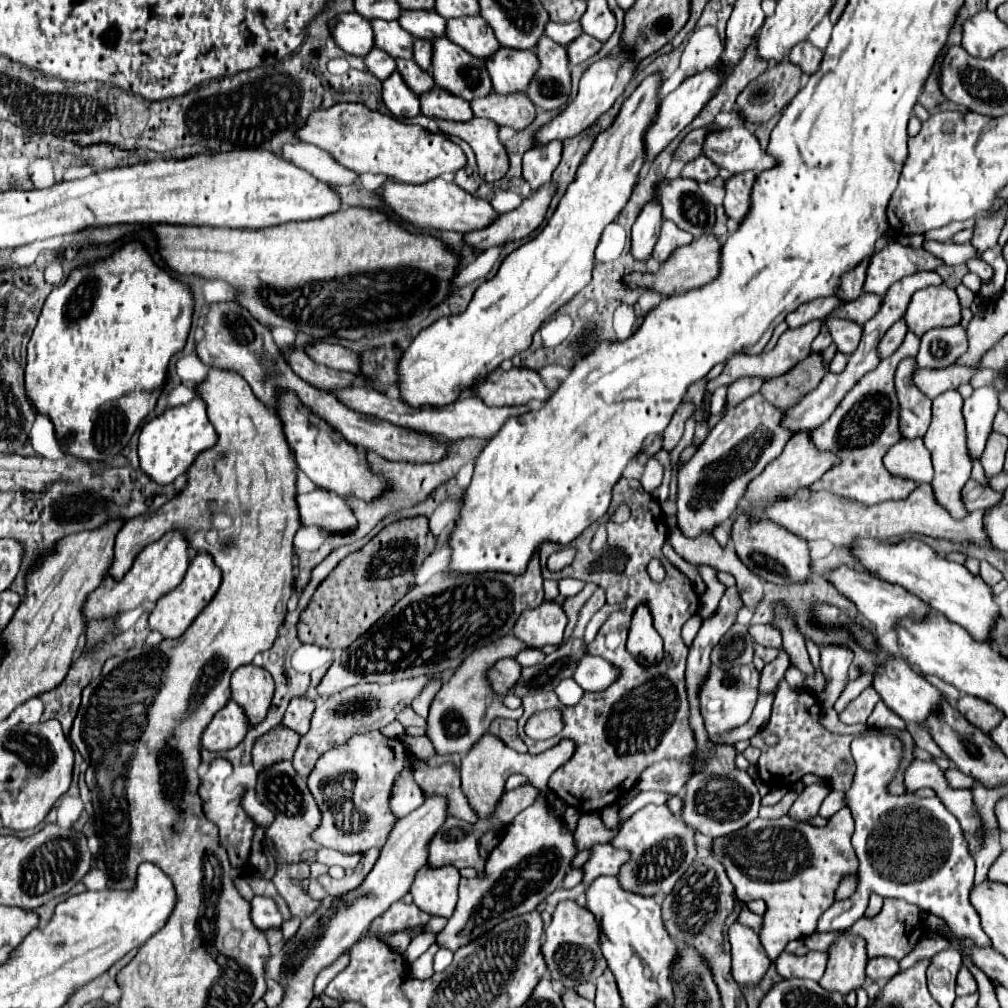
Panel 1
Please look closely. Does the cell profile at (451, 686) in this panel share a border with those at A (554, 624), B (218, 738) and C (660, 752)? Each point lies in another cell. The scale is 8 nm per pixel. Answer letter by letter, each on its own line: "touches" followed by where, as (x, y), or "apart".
A: touches (521, 640)
B: apart
C: touches (522, 713)

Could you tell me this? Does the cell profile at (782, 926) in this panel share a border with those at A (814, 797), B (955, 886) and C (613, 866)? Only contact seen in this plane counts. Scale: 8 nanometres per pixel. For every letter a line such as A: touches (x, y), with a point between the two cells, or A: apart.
A: touches (797, 819)
B: touches (851, 837)
C: apart

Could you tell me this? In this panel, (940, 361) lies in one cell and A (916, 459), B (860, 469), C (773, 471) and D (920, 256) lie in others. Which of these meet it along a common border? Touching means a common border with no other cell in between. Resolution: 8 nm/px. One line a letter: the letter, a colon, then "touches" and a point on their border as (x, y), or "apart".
A: apart
B: touches (919, 345)
C: apart
D: apart

